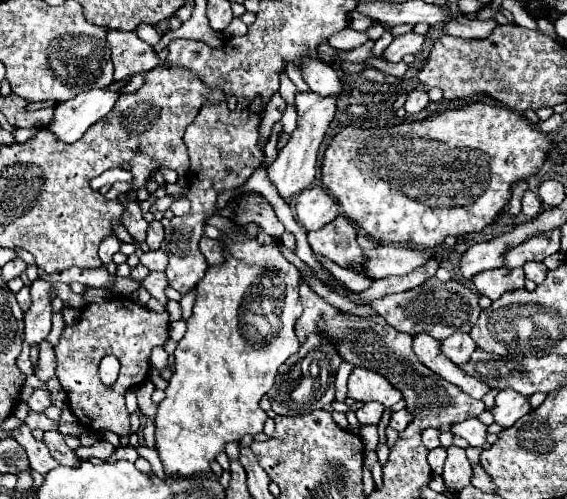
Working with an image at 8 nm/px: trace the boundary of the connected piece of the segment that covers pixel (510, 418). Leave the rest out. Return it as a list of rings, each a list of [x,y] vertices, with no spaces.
[[[499,390],[499,394],[495,396],[493,416],[495,416],[495,422],[501,424],[503,428],[513,426],[519,418],[523,418],[531,410],[533,408],[529,404],[529,398],[515,394],[515,390]]]

